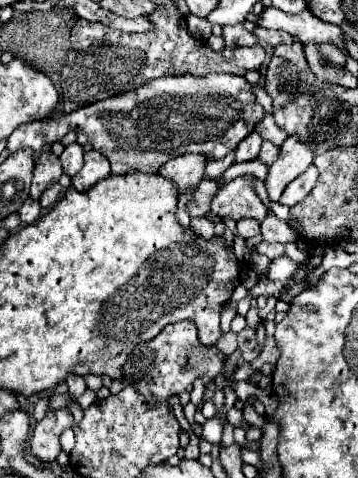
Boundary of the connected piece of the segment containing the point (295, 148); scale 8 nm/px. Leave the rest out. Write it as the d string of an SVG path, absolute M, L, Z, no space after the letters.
M297 135L287 137L287 141L281 145L281 155L277 161L269 167L269 175L265 181L267 193L271 201L277 201L287 187L289 181L299 177L315 159L315 153L297 139Z

